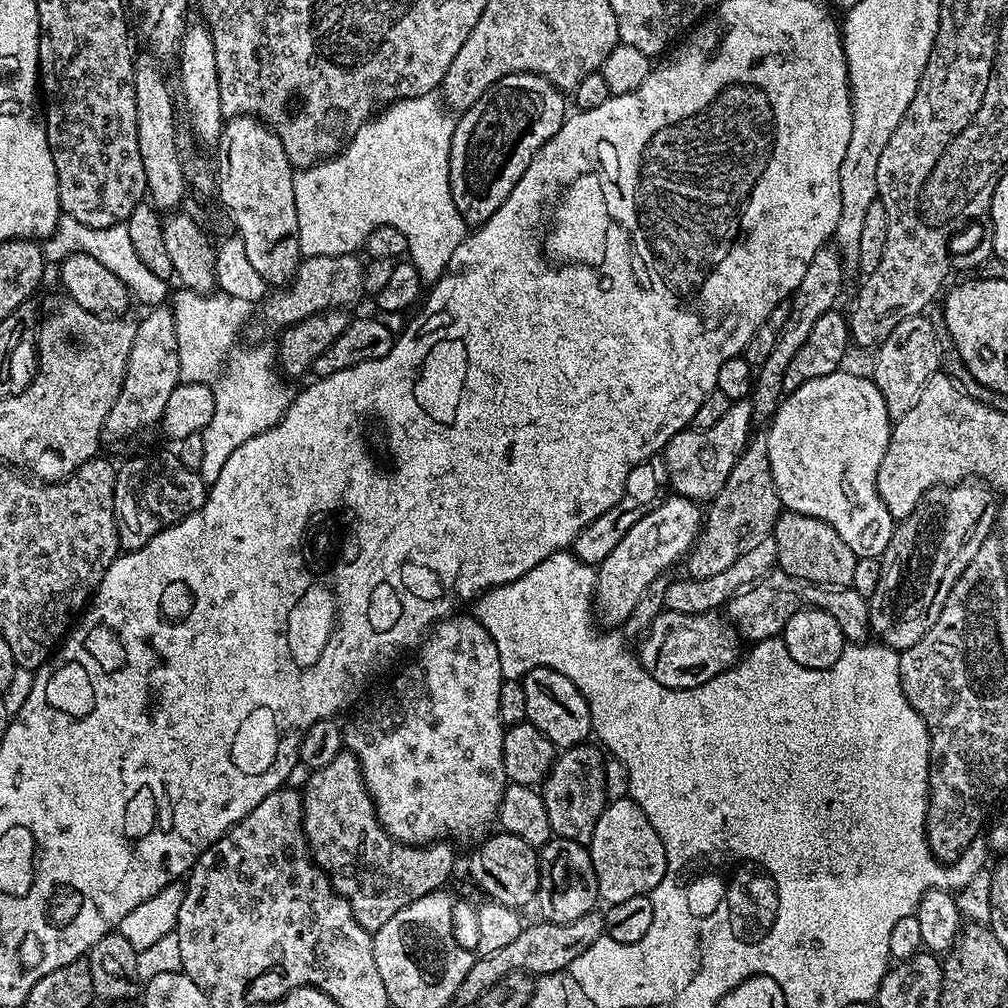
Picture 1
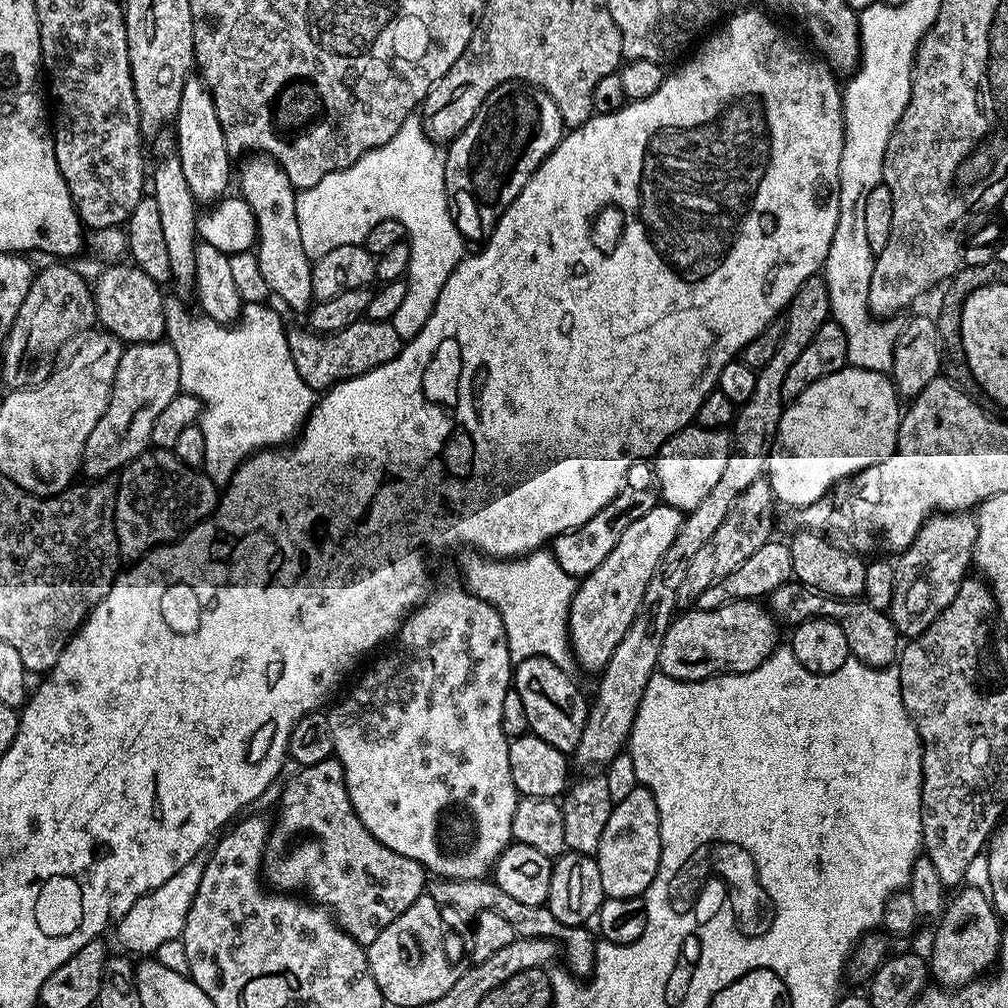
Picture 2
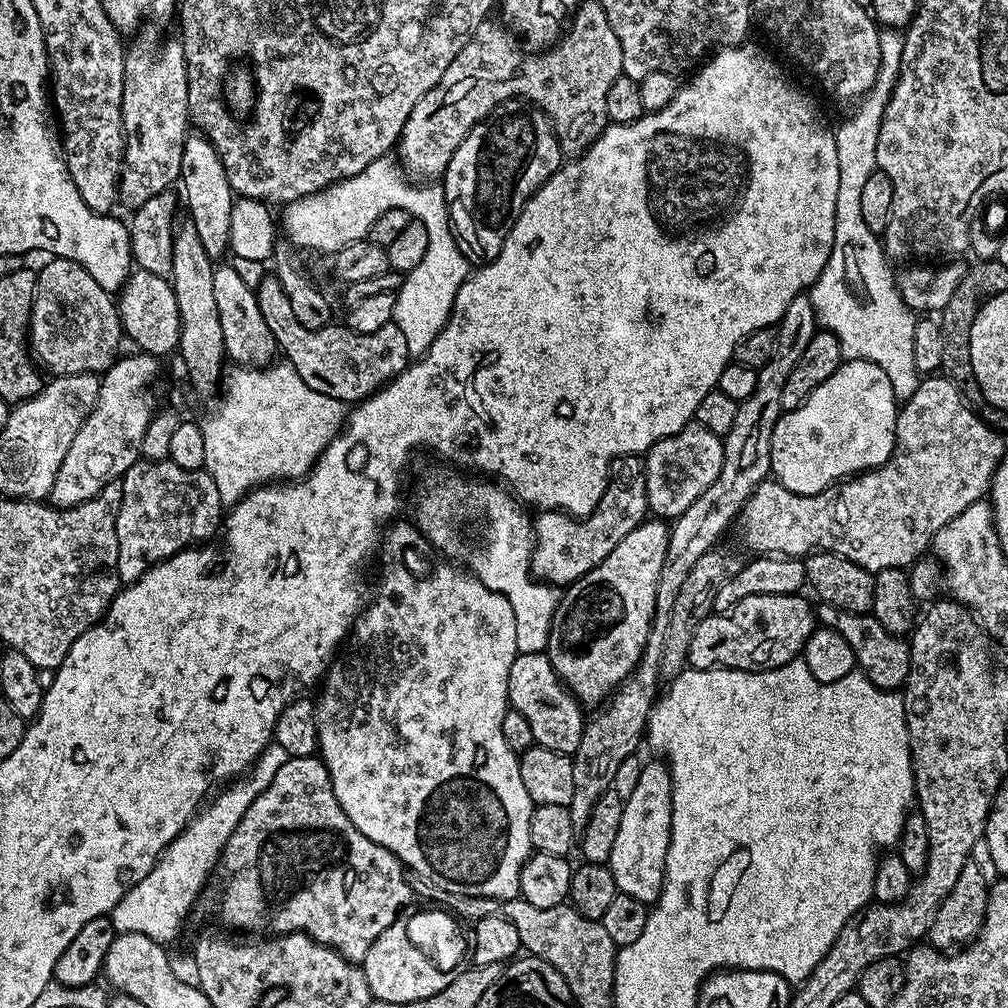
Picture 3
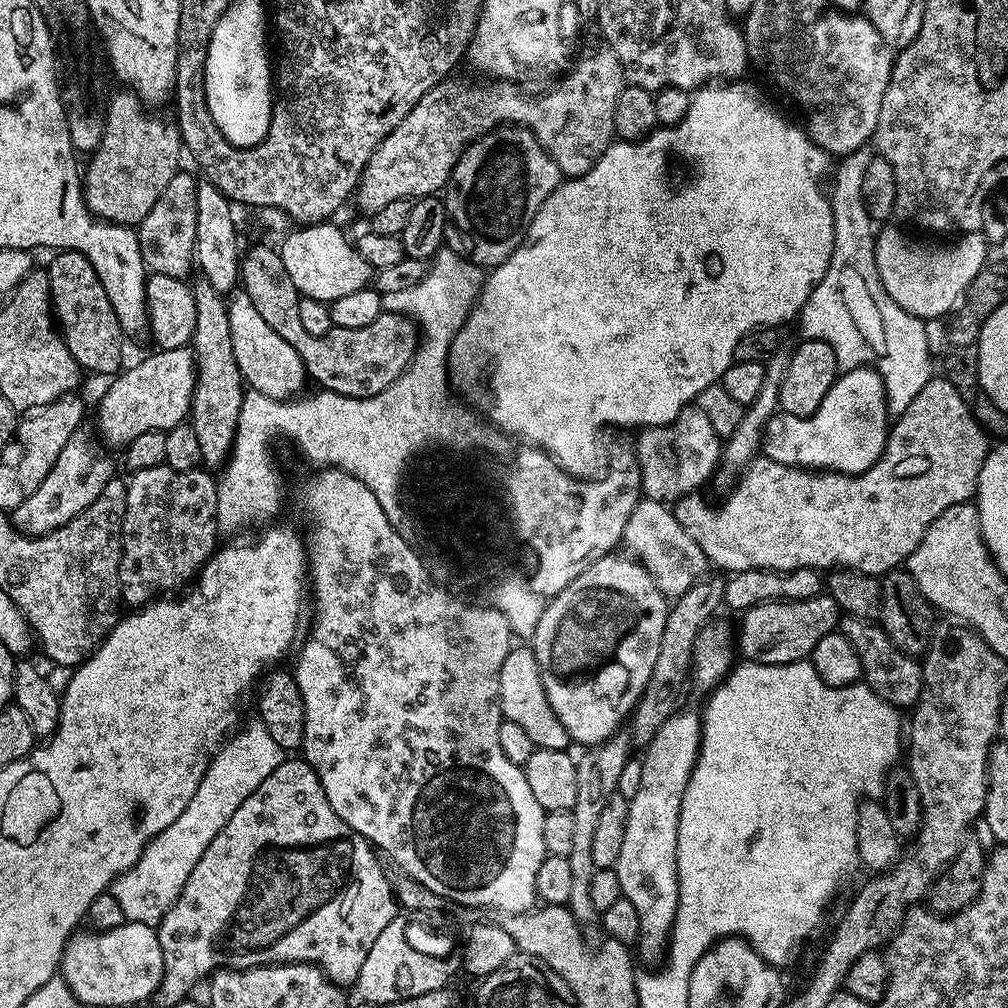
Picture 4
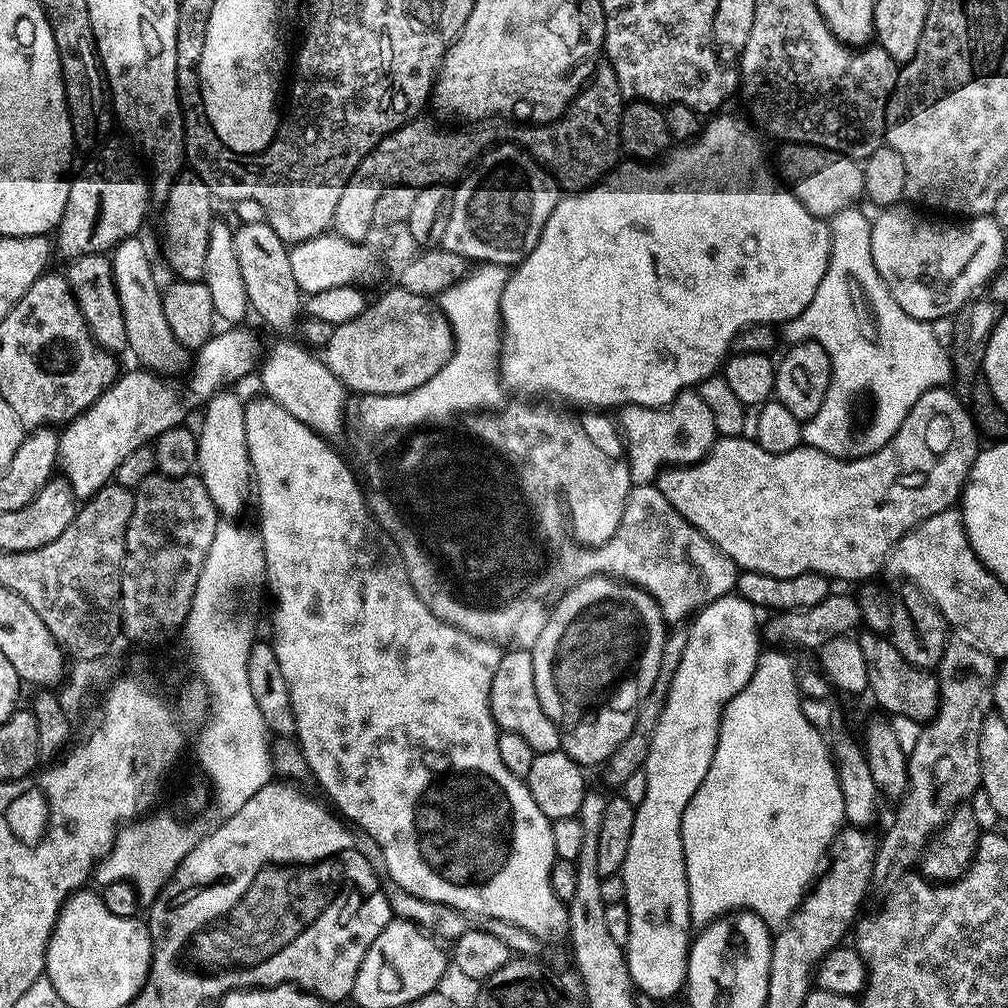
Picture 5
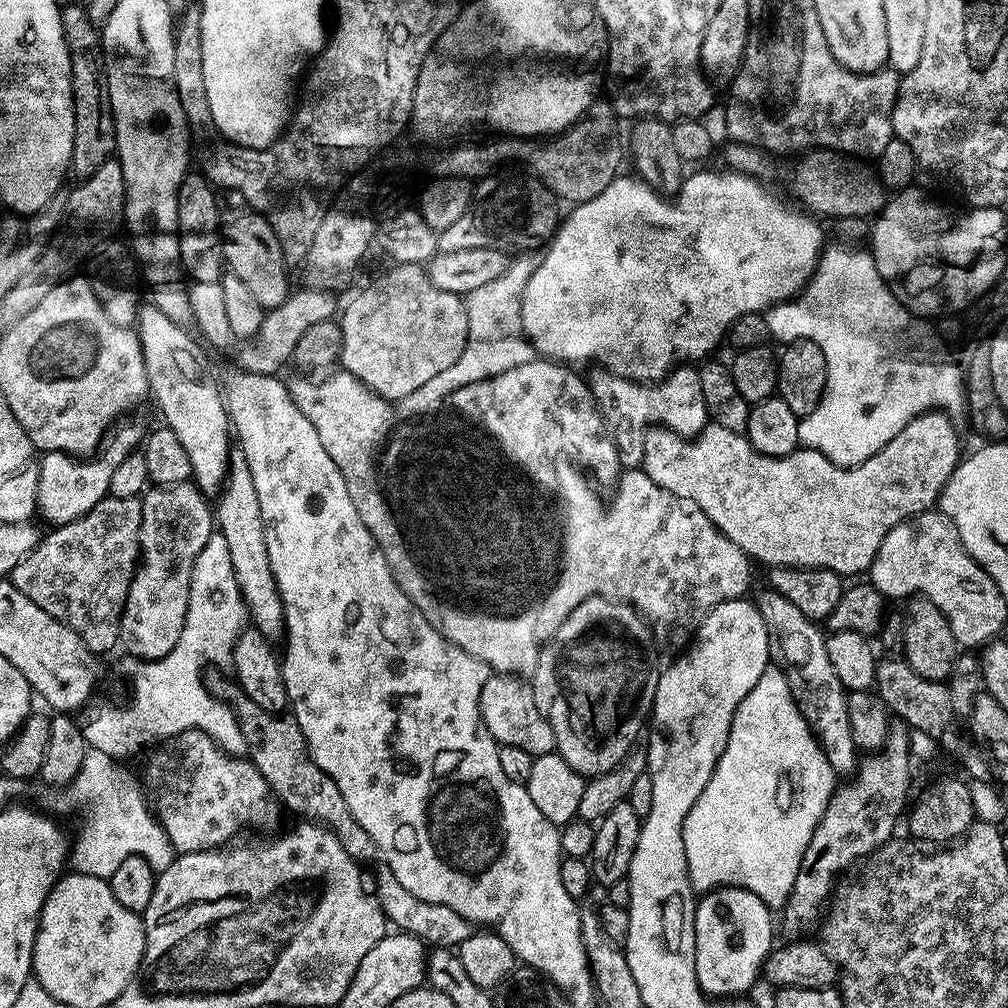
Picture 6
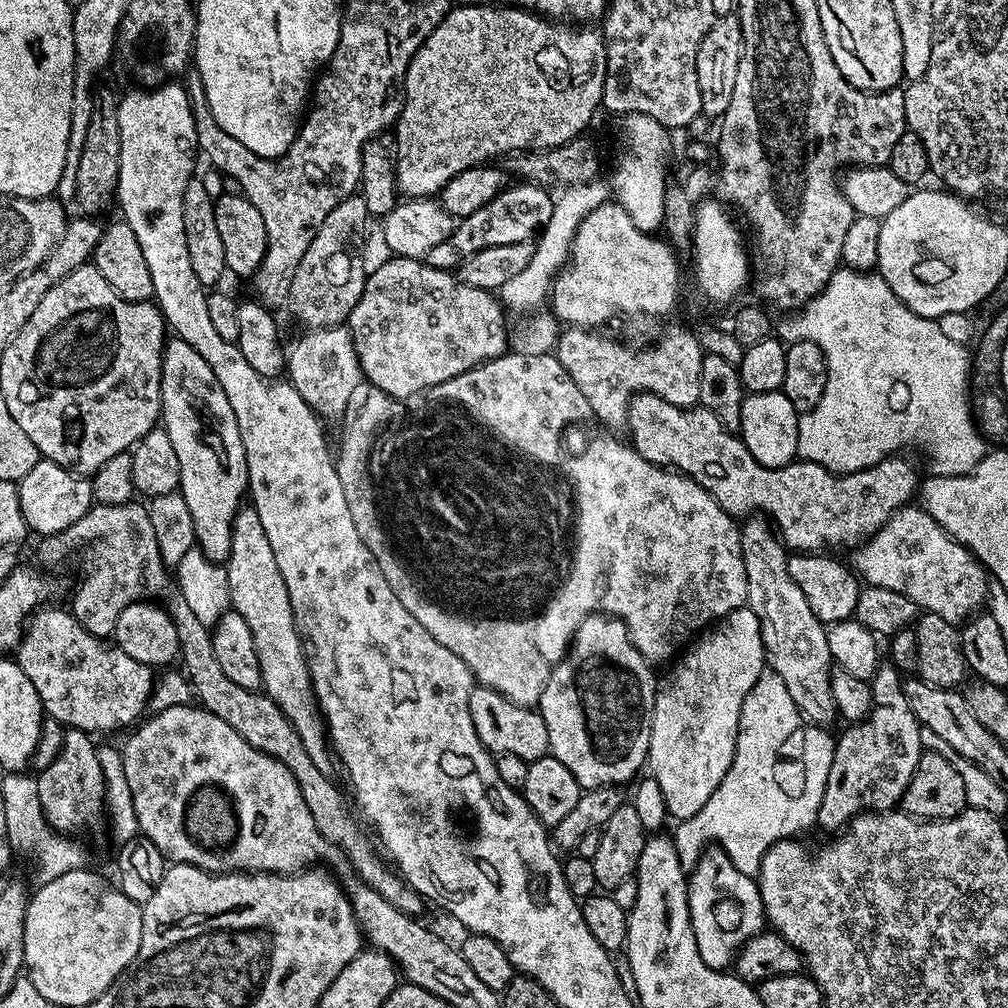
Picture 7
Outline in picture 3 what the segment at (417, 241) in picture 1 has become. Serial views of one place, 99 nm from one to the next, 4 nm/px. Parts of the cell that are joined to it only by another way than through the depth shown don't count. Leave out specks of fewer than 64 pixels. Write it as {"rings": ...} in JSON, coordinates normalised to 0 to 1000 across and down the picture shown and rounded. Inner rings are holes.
{"rings":[[[385,157],[372,159],[355,174],[335,179],[319,190],[285,199],[281,203],[280,230],[286,233],[285,237],[291,243],[295,238],[313,238],[311,251],[329,252],[335,244],[362,237],[370,217],[388,206],[403,208],[406,215],[417,218],[419,224],[423,224],[423,232],[427,234],[427,244],[423,244],[419,260],[415,260],[415,264],[411,264],[411,268],[400,275],[389,313],[389,320],[395,323],[395,327],[399,327],[399,331],[403,331],[408,352],[416,355],[442,323],[450,296],[460,279],[465,277],[466,260],[458,248],[454,248],[448,221],[444,219],[444,201],[439,186],[433,181],[410,181],[398,174],[394,164],[389,164],[387,160]]]}

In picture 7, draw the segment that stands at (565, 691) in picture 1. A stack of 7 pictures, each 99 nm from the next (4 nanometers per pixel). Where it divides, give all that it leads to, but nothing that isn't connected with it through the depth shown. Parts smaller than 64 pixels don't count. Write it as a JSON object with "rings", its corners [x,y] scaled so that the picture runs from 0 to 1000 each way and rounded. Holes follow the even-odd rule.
{"rings":[[[469,682],[466,688],[466,712],[470,712],[470,724],[474,724],[478,740],[482,740],[489,748],[505,746],[514,748],[514,752],[525,756],[545,749],[546,728],[542,728],[542,716],[535,705],[532,702],[514,700],[506,692],[494,688],[494,685]]]}

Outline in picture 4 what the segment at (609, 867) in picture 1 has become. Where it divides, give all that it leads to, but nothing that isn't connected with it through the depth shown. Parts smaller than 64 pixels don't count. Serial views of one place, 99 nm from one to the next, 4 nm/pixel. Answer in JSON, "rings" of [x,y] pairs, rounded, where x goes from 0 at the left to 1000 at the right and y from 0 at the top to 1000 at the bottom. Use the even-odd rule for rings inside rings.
{"rings":[[[672,704],[666,712],[649,728],[637,750],[637,776],[633,780],[633,788],[623,796],[625,808],[621,812],[621,832],[617,835],[617,843],[613,847],[610,863],[615,876],[615,887],[620,889],[629,899],[635,916],[635,927],[638,936],[643,936],[647,944],[656,943],[662,934],[667,916],[673,903],[673,875],[671,874],[671,840],[673,839],[673,815],[677,804],[677,788],[681,788],[681,780],[685,776],[685,768],[690,759],[694,747],[695,707]]]}

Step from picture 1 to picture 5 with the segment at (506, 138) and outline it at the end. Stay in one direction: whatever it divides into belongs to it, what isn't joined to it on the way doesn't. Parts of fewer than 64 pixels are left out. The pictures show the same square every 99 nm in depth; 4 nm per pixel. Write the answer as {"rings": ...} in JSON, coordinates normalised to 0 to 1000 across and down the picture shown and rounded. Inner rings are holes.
{"rings":[[[494,143],[484,148],[475,159],[472,160],[470,166],[463,173],[456,176],[451,184],[448,191],[448,207],[446,208],[446,220],[442,220],[442,228],[438,232],[436,245],[446,248],[446,252],[454,252],[459,254],[465,260],[479,260],[482,262],[499,262],[501,264],[511,264],[523,254],[526,248],[530,248],[530,244],[534,240],[534,236],[538,232],[538,228],[542,224],[542,220],[546,216],[546,212],[550,212],[550,204],[554,204],[554,200],[558,196],[558,188],[553,183],[549,175],[544,174],[536,162],[527,155],[525,151],[521,151],[519,147],[515,147],[512,143]]]}

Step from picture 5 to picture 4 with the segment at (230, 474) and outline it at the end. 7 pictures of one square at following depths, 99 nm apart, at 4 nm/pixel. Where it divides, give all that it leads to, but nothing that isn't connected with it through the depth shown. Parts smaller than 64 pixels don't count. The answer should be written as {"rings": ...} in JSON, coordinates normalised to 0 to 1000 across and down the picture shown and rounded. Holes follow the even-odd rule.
{"rings":[[[198,276],[195,282],[189,283],[192,294],[192,331],[190,332],[189,347],[194,358],[194,382],[190,392],[190,408],[188,420],[196,435],[196,442],[200,445],[200,457],[203,461],[221,461],[230,449],[230,439],[236,427],[236,411],[242,398],[243,382],[238,375],[236,359],[232,359],[232,343],[228,343],[228,315],[223,295],[208,280]]]}

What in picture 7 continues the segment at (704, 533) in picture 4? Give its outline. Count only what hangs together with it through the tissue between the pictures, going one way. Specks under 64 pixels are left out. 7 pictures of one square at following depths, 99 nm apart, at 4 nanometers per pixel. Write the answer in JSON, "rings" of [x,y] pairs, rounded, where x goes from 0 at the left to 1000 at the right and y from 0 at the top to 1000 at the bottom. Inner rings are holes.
{"rings":[[[633,389],[623,398],[622,428],[627,428],[625,439],[641,458],[653,460],[657,464],[665,464],[683,472],[692,482],[696,482],[727,514],[738,514],[743,510],[761,510],[773,533],[783,545],[803,550],[814,546],[829,546],[825,544],[848,545],[864,534],[873,523],[879,519],[889,505],[900,501],[901,496],[910,491],[911,471],[909,464],[898,453],[886,450],[875,458],[854,468],[839,468],[830,470],[812,462],[803,456],[791,455],[789,458],[775,464],[756,462],[740,446],[737,437],[728,429],[722,429],[704,411],[704,407],[696,404],[674,405],[661,395],[648,389]]]}

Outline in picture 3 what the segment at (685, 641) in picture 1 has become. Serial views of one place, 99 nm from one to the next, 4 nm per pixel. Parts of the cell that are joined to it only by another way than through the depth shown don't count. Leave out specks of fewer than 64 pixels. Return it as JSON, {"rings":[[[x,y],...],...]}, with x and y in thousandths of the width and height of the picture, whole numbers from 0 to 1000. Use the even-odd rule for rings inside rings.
{"rings":[[[752,589],[736,593],[724,605],[707,606],[685,633],[683,659],[688,663],[731,663],[748,667],[771,663],[797,648],[804,629],[812,622],[810,603],[798,589]]]}

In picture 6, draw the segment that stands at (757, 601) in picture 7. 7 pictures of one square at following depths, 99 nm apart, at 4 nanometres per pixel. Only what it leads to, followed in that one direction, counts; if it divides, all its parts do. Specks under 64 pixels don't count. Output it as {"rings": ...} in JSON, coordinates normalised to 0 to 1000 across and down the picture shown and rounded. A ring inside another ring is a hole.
{"rings":[[[758,585],[752,594],[752,602],[756,617],[760,617],[765,658],[778,666],[788,696],[813,738],[819,756],[823,756],[825,765],[833,772],[844,771],[849,765],[851,743],[847,724],[843,724],[843,707],[839,704],[841,687],[835,677],[831,677],[827,661],[823,661],[823,653],[819,650],[819,631],[814,620],[796,609],[788,597],[765,585]]]}

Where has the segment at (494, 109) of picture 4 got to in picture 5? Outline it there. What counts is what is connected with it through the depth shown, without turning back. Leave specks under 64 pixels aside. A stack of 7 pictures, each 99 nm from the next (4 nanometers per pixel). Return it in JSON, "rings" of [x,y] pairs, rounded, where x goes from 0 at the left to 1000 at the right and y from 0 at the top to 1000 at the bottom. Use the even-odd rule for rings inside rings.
{"rings":[[[595,62],[591,64],[591,70],[588,71],[587,76],[584,77],[582,83],[576,87],[575,92],[566,99],[563,103],[563,108],[556,114],[552,119],[548,119],[545,123],[525,123],[523,121],[496,121],[500,123],[488,123],[492,121],[472,121],[467,125],[456,125],[460,127],[436,127],[433,123],[428,123],[427,120],[421,119],[422,117],[414,117],[407,119],[405,122],[400,123],[394,131],[387,132],[384,137],[377,139],[375,145],[371,145],[371,149],[367,149],[367,153],[363,153],[363,157],[359,157],[359,161],[351,169],[351,173],[343,181],[343,185],[339,188],[339,196],[335,196],[335,204],[331,208],[331,216],[328,220],[328,225],[331,227],[333,233],[340,237],[349,239],[360,240],[363,236],[363,232],[369,226],[369,217],[371,216],[371,200],[375,200],[375,192],[379,192],[379,188],[383,188],[388,183],[406,183],[408,187],[421,187],[425,183],[444,183],[445,181],[455,180],[456,176],[461,174],[471,164],[472,160],[484,150],[485,147],[494,143],[512,143],[515,147],[519,147],[521,151],[525,151],[533,161],[536,162],[536,166],[540,168],[544,174],[549,175],[552,178],[553,183],[561,191],[566,192],[569,190],[578,190],[580,187],[586,187],[588,183],[595,182],[608,167],[612,166],[613,160],[617,155],[617,148],[615,145],[615,118],[619,112],[619,105],[621,102],[621,96],[617,93],[617,89],[613,85],[613,73],[609,73],[609,69],[601,62]]]}

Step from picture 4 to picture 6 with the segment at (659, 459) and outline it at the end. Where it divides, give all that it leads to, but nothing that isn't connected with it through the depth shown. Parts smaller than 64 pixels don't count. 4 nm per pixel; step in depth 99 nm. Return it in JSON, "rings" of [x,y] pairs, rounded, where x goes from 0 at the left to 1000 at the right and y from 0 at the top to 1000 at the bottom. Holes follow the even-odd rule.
{"rings":[[[687,363],[667,366],[654,379],[628,379],[602,367],[591,367],[585,374],[587,395],[615,447],[615,463],[631,466],[637,458],[639,430],[648,423],[664,425],[675,433],[692,432],[703,421],[700,395],[696,395],[696,375]]]}

